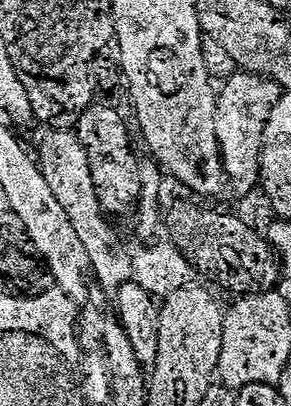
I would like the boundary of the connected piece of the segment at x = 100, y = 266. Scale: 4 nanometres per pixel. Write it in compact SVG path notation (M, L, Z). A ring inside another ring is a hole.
M44 125L34 129L37 130L33 133L33 139L39 143L37 151L35 150L38 166L56 201L59 205L63 205L68 220L71 221L71 227L89 257L90 270L99 282L100 288L111 295L123 284L135 284L145 289L151 296L159 297L164 291L178 291L186 286L188 279L185 278L188 277L189 271L191 272L191 264L186 259L184 250L175 243L164 245L156 237L158 228L163 224L162 215L165 211L164 206L159 206L163 200L160 190L163 173L160 164L155 161L144 164L142 191L131 219L134 221L134 228L129 233L120 232L99 206L89 157L77 133L68 128ZM163 281L165 281L164 289Z

